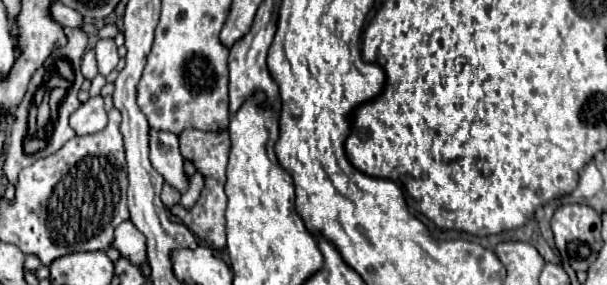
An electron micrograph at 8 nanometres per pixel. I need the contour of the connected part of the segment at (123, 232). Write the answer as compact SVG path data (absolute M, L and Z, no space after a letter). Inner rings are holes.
M129 221L117 227L113 247L119 249L121 255L129 255L135 263L141 263L141 259L145 259L145 239Z

